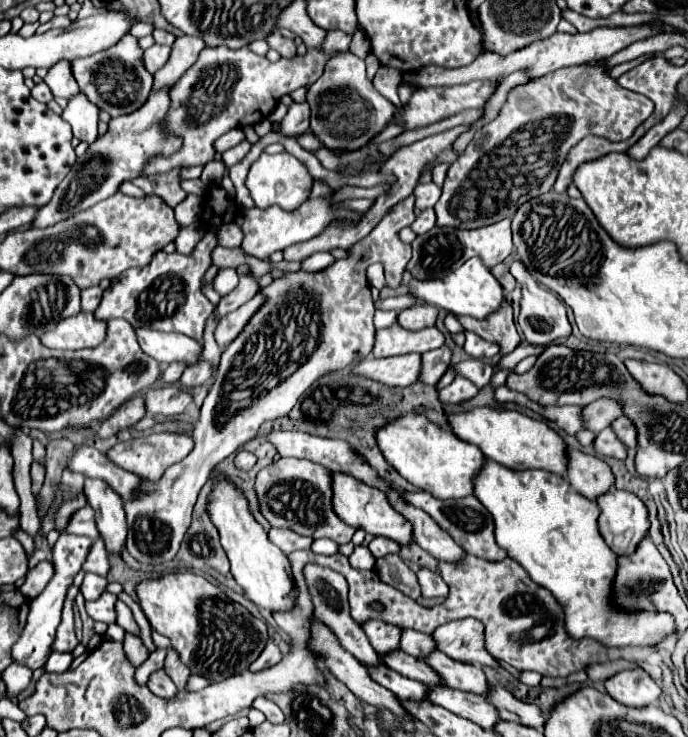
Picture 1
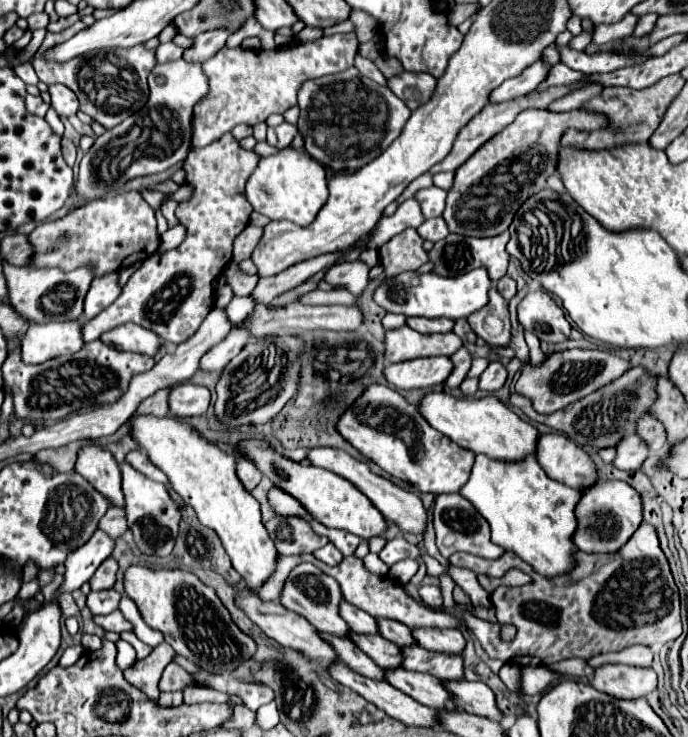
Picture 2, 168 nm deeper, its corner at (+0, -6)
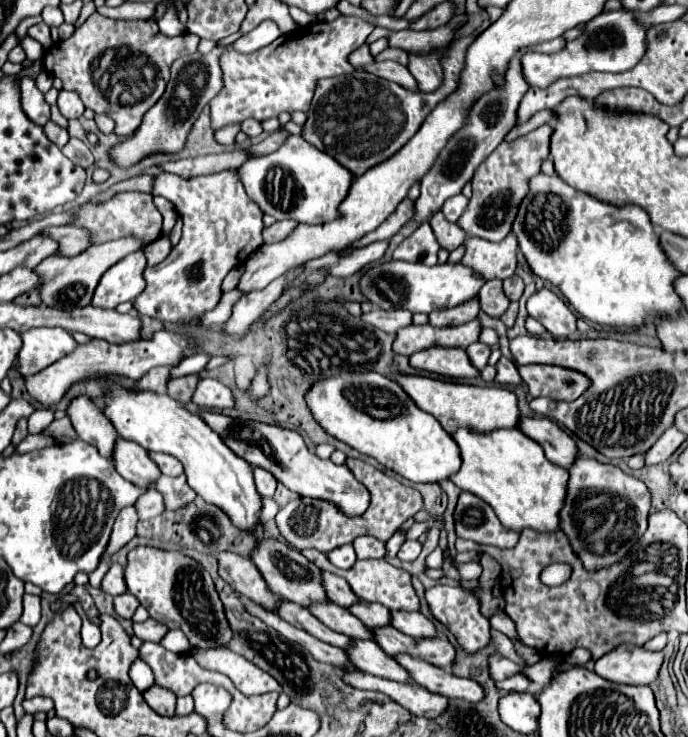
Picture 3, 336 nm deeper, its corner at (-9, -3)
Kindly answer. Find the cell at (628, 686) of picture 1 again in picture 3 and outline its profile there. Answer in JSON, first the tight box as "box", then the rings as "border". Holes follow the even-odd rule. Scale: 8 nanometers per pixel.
{"box":[594,646,662,686],"border":[[[620,646],[596,660],[594,672],[616,684],[644,686],[658,678],[662,652],[648,652],[640,646]]]}

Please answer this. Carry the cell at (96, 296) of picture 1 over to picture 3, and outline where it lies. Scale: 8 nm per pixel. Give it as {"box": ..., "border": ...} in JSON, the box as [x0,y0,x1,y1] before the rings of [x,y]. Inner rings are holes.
{"box":[92,252,146,308],"border":[[[144,252],[128,254],[126,258],[116,262],[102,276],[100,286],[96,288],[92,298],[92,306],[116,308],[120,302],[134,300],[146,288],[146,282],[142,278],[144,268],[146,268]]]}

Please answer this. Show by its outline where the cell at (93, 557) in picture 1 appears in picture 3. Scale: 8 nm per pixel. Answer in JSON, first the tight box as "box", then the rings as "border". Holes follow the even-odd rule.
{"box":[102,562,126,596],"border":[[[112,562],[110,564],[110,570],[106,572],[106,576],[102,580],[102,590],[108,592],[108,594],[112,594],[112,596],[118,596],[118,594],[124,594],[126,592],[124,568],[118,562]]]}

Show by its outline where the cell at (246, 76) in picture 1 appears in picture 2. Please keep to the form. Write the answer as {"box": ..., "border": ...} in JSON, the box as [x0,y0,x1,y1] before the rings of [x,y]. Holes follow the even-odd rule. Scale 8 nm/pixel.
{"box":[193,33,359,147],"border":[[[353,33],[323,35],[315,41],[287,43],[271,51],[223,47],[203,63],[211,91],[193,111],[193,147],[205,147],[217,141],[239,123],[253,127],[263,123],[271,113],[285,113],[289,107],[297,105],[297,91],[303,81],[345,71],[353,65],[357,47],[359,41]]]}

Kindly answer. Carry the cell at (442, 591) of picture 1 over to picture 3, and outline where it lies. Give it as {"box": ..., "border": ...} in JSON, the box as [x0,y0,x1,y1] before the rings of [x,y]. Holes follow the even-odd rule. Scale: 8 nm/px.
{"box":[426,584,490,652],"border":[[[438,584],[430,590],[426,590],[426,602],[428,602],[432,614],[436,616],[436,620],[446,624],[450,628],[450,632],[458,638],[458,642],[468,652],[482,650],[488,644],[488,640],[490,640],[490,622],[480,614],[478,598],[472,592],[452,588],[452,586],[446,586],[446,584]]]}

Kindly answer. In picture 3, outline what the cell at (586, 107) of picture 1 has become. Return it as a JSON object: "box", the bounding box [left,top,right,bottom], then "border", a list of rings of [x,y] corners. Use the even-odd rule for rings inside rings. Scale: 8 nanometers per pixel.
{"box":[458,124,552,242],"border":[[[544,124],[512,142],[502,142],[474,172],[472,176],[472,198],[464,210],[464,214],[458,220],[458,226],[466,230],[468,236],[476,236],[476,238],[484,238],[484,240],[492,240],[492,242],[500,242],[502,238],[508,236],[508,232],[512,230],[512,222],[518,214],[518,206],[524,200],[524,196],[528,194],[528,182],[532,176],[540,174],[540,162],[544,162],[544,158],[550,156],[550,134],[552,134],[552,126]]]}

